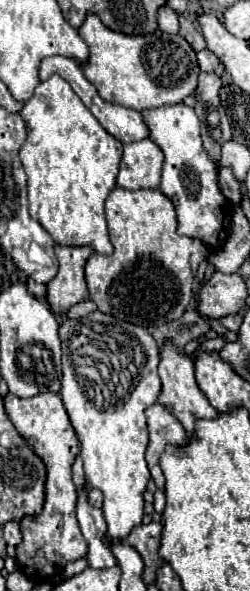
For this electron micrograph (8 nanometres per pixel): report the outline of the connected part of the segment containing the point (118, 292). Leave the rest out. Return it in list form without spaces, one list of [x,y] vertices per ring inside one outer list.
[[[114,188],[106,198],[106,220],[114,252],[110,256],[94,252],[86,262],[86,282],[90,298],[98,310],[118,320],[126,320],[144,328],[156,328],[182,316],[192,300],[192,286],[198,264],[206,258],[206,246],[190,236],[178,234],[178,218],[174,204],[160,190],[126,190]]]

